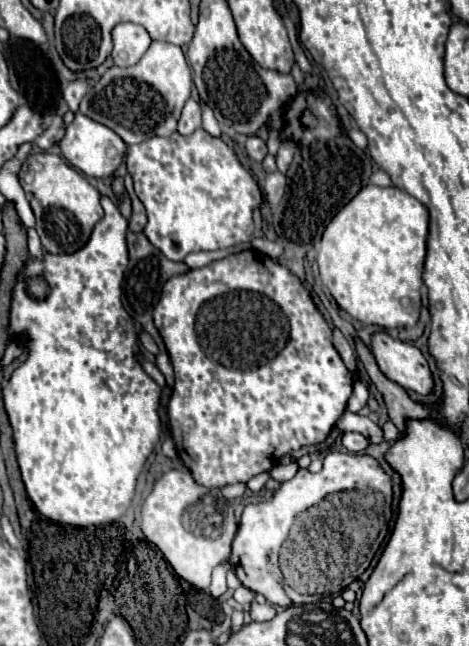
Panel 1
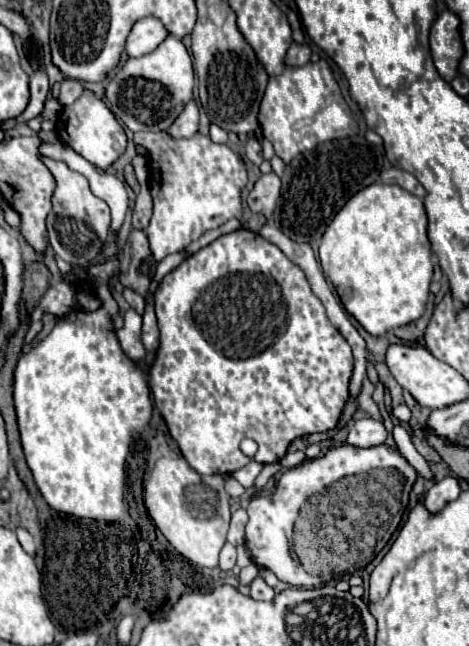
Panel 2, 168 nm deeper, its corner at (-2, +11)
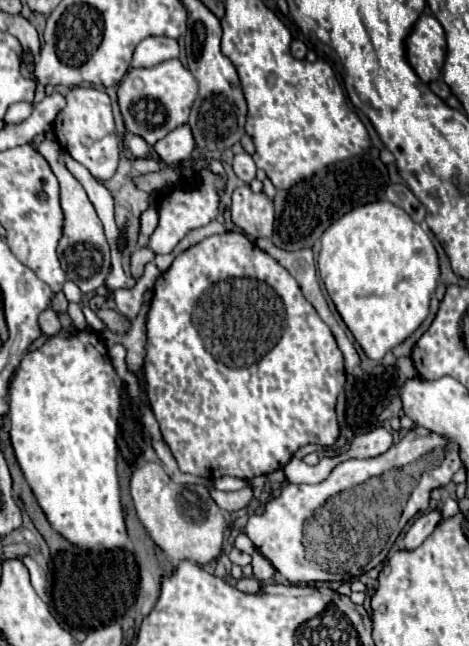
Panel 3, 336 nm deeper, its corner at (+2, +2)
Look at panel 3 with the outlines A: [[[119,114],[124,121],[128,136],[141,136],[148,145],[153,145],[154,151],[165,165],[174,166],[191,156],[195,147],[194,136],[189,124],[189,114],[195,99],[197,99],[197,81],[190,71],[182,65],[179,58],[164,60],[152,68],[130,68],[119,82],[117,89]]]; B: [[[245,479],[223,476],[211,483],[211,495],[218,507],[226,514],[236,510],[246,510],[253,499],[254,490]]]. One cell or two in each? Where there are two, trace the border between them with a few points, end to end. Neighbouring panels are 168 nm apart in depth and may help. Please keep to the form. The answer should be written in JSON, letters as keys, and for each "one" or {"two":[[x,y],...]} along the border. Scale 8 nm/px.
{"A":{"two":[[186,123],[178,125],[152,144]]},"B":{"two":[[248,484],[234,491],[221,490],[211,486]]}}

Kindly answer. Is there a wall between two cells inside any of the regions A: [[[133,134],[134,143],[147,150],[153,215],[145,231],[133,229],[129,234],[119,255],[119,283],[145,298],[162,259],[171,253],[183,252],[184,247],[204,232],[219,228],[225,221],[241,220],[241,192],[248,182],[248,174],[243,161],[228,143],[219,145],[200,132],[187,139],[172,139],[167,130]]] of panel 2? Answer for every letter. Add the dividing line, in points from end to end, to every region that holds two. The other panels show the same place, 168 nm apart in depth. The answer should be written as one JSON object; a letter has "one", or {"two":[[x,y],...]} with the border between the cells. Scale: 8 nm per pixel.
{"A":{"two":[[145,231],[149,250],[156,264]]}}

